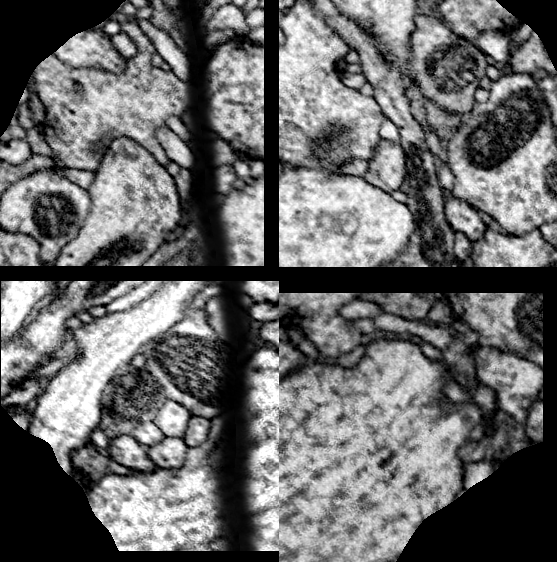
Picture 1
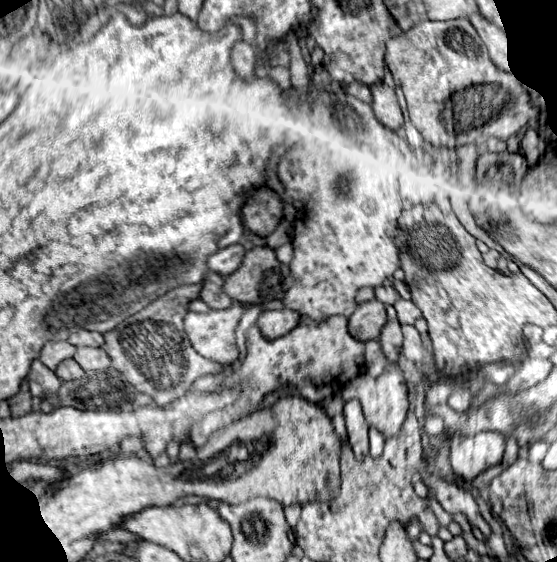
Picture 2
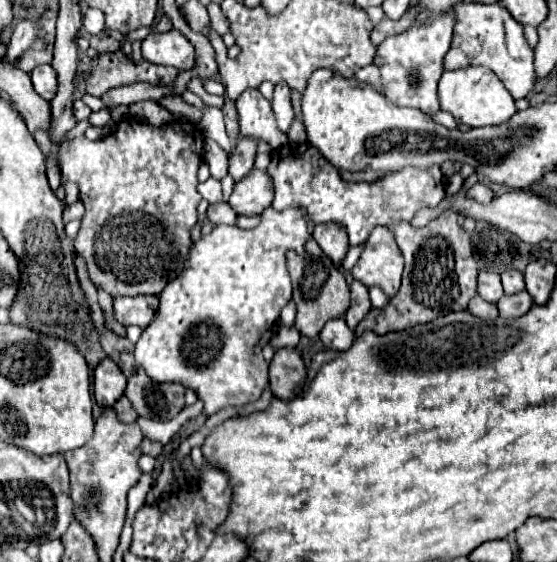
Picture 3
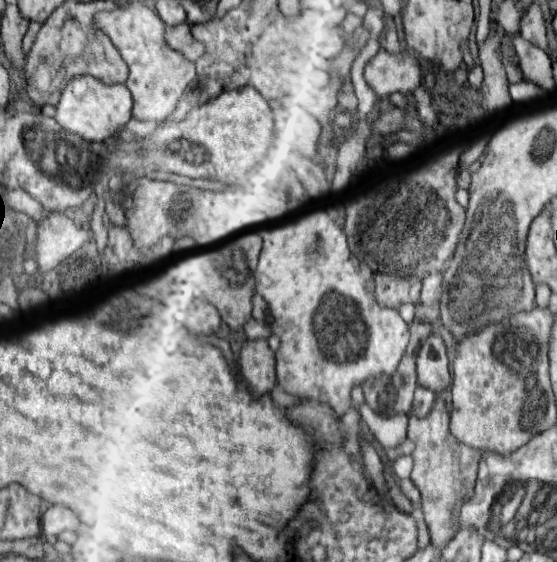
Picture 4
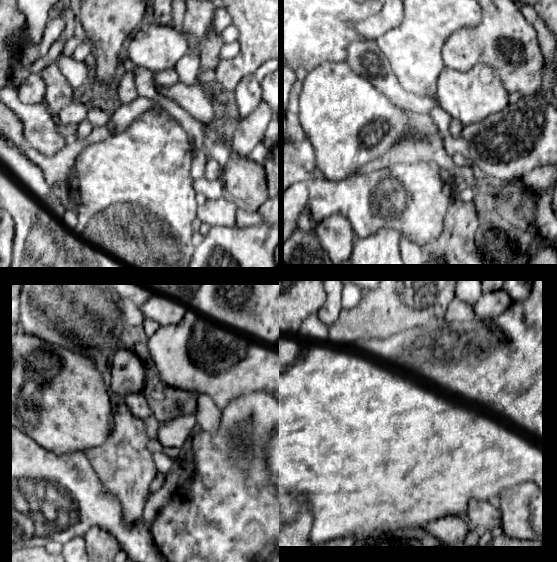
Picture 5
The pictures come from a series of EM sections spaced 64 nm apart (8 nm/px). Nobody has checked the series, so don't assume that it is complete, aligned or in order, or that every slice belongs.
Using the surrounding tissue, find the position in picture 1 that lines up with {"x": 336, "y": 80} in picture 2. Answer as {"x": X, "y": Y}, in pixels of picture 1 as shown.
{"x": 448, "y": 301}

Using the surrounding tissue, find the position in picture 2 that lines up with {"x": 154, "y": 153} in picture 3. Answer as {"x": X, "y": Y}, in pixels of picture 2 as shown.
{"x": 473, "y": 333}

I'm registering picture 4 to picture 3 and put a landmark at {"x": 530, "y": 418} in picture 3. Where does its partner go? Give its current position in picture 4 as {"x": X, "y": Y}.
{"x": 16, "y": 376}

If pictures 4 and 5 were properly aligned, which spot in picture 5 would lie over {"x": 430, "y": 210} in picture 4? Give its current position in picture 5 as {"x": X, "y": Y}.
{"x": 100, "y": 235}

